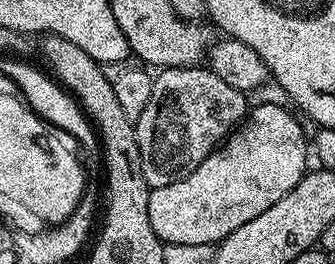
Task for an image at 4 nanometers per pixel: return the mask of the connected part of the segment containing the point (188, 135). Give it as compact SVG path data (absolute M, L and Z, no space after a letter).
M193 66L191 68L163 69L152 81L152 93L150 94L150 102L146 102L146 110L142 110L142 114L134 122L136 126L136 137L138 138L138 150L142 154L142 174L146 174L146 182L148 183L149 189L170 186L170 182L178 182L182 178L186 178L215 148L220 147L228 139L233 129L243 121L246 113L249 111L250 104L247 104L244 100L247 100L245 93L234 90L234 86L222 82L222 78L218 78L218 74L214 74L211 67Z

